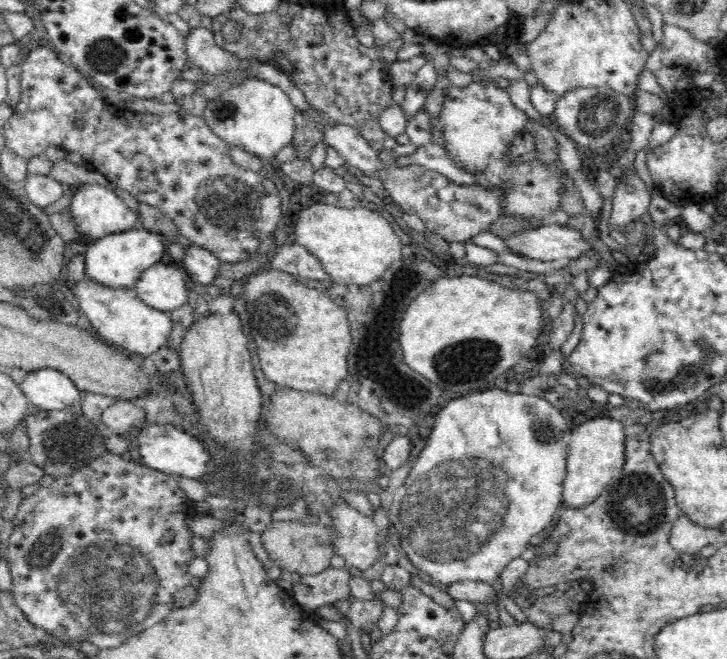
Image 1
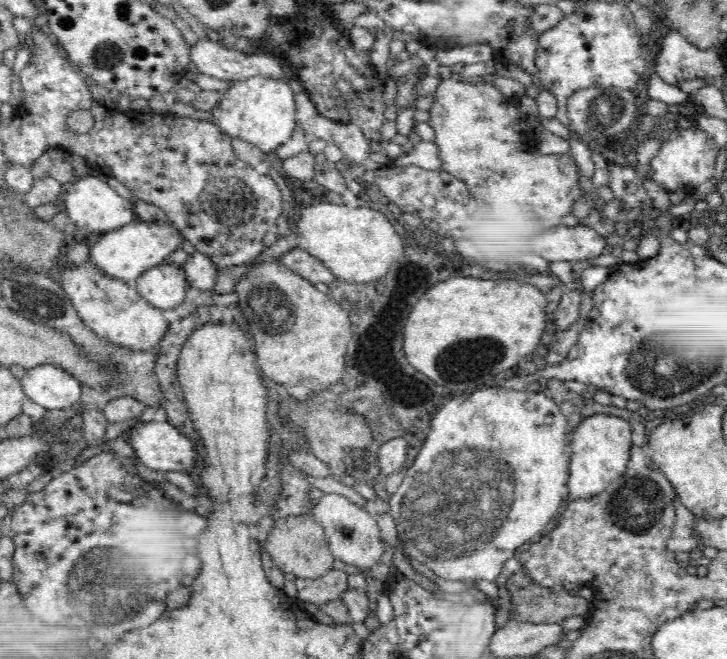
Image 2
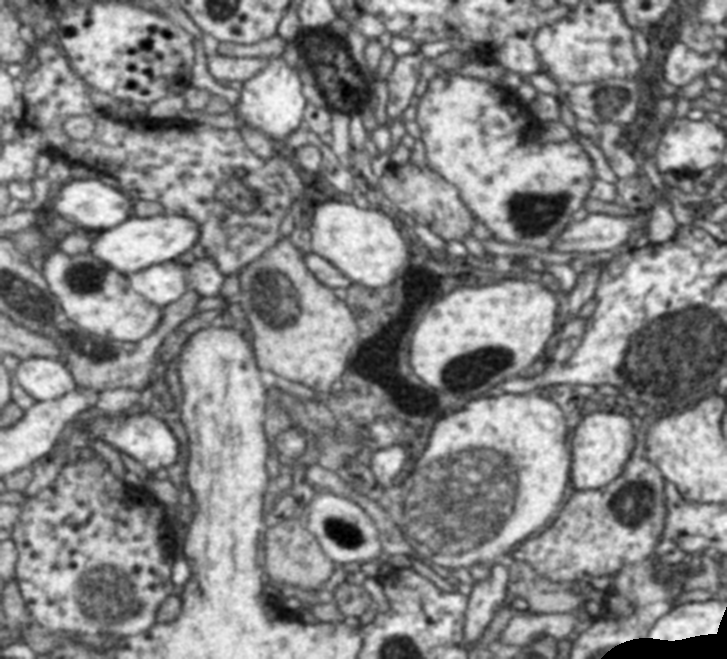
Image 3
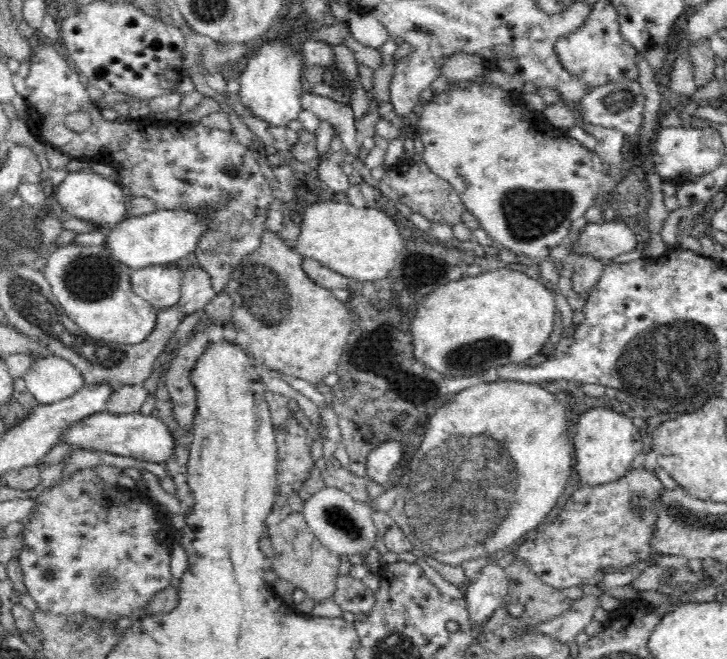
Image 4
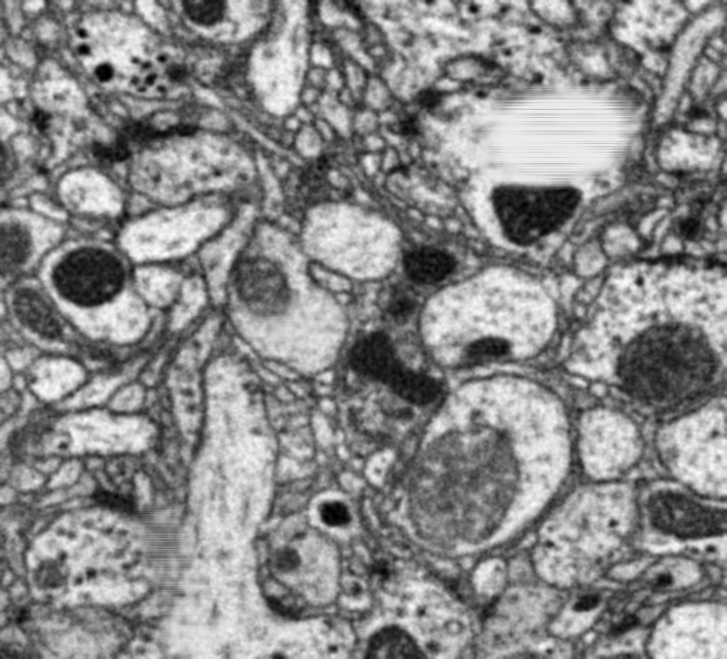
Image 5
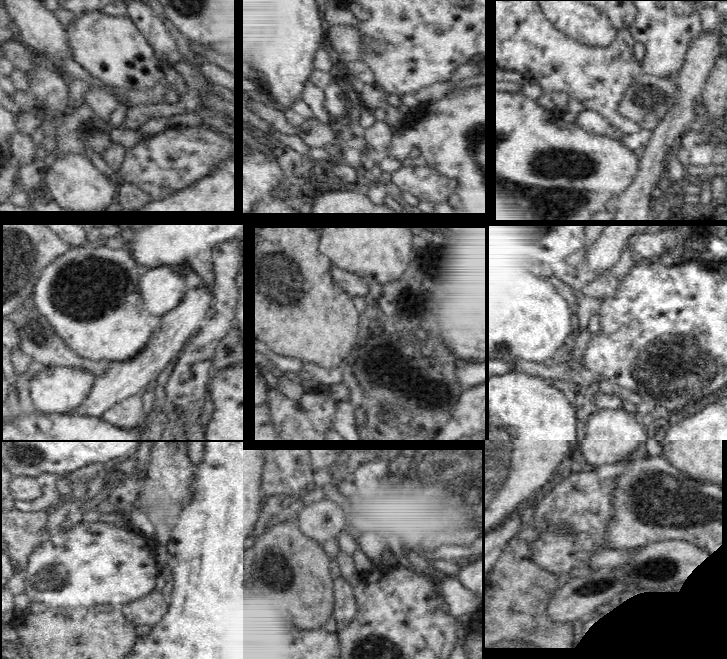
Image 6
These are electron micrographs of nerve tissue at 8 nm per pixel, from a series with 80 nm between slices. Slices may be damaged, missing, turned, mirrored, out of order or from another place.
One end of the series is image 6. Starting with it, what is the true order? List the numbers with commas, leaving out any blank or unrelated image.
6, 5, 4, 3, 2, 1

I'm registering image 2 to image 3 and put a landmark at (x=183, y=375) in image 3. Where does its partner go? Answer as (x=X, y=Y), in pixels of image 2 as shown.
(x=187, y=380)

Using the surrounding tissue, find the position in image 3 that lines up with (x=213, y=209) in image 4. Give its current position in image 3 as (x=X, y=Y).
(x=224, y=206)

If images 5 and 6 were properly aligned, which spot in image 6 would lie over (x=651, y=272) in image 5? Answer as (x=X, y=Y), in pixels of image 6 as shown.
(x=666, y=273)

